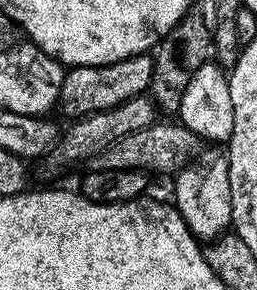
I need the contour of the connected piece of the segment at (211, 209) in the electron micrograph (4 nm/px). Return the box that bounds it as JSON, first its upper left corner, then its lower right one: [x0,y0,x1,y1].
[172,151,232,242]

